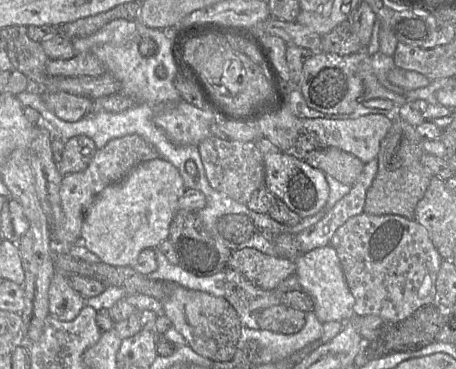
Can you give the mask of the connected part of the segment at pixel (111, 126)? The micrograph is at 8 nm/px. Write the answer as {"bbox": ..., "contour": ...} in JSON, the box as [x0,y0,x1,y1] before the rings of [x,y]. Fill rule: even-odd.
{"bbox":[16,91,205,189],"contour":[[[25,91],[18,94],[16,98],[24,107],[29,106],[37,110],[44,119],[44,128],[50,128],[50,130],[53,130],[53,132],[64,141],[79,135],[85,135],[91,138],[95,142],[97,149],[99,149],[105,146],[112,139],[123,137],[128,134],[137,134],[155,147],[159,154],[158,158],[163,158],[169,161],[178,169],[183,179],[185,188],[196,189],[196,182],[199,180],[199,175],[205,175],[205,170],[197,146],[176,146],[171,143],[164,132],[154,124],[153,116],[155,110],[148,104],[136,104],[134,107],[118,113],[90,113],[77,122],[69,122],[60,119],[53,112],[51,112],[46,107],[40,95],[36,93]],[[187,161],[192,161],[195,163],[197,168],[196,176],[192,176],[187,172],[185,168]]]}

